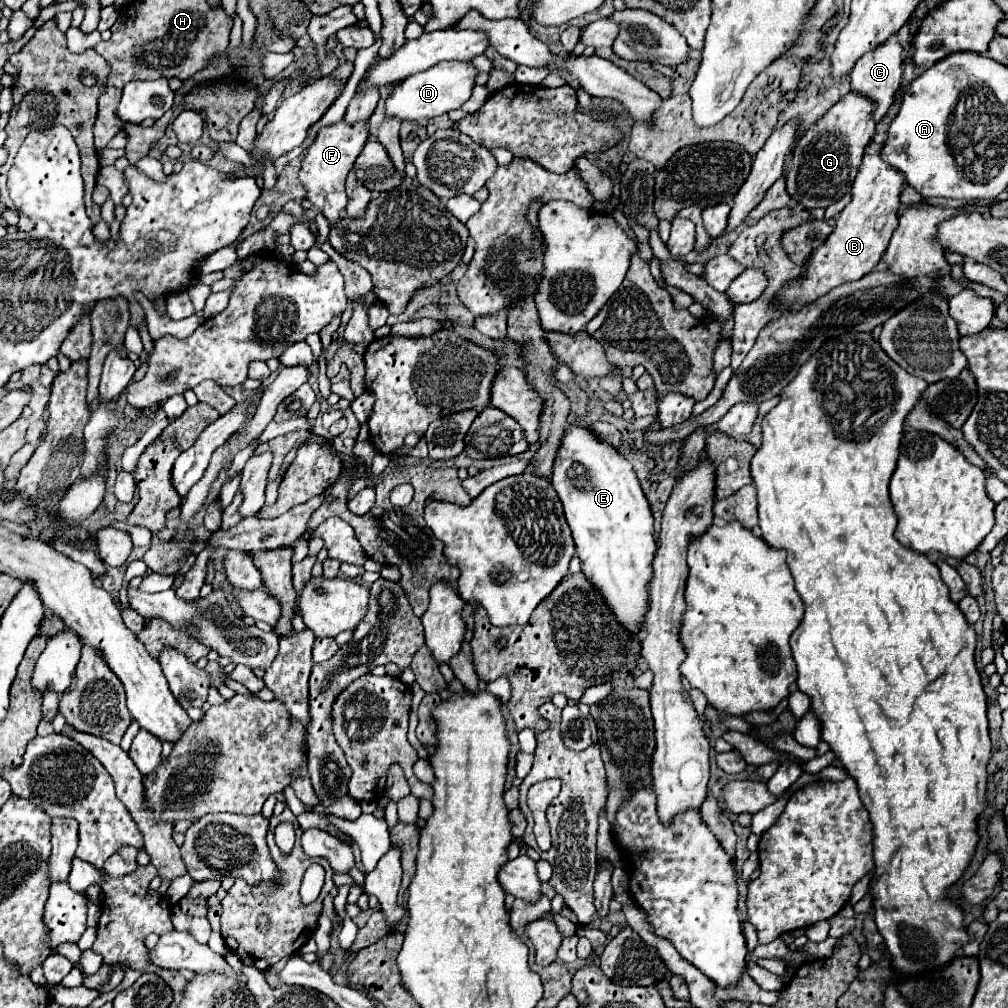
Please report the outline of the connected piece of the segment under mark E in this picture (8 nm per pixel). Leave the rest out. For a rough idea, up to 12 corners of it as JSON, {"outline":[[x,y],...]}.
{"outline":[[569,425],[551,483],[581,571],[633,637],[653,513],[631,463]]}

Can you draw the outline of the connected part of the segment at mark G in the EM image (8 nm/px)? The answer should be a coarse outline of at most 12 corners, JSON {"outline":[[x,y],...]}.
{"outline":[[849,91],[793,149],[787,193],[829,207],[851,191],[875,135]]}

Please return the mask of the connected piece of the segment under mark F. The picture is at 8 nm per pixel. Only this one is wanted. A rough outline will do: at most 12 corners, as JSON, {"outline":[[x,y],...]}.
{"outline":[[369,123],[325,125],[299,171],[307,201],[337,223]]}

